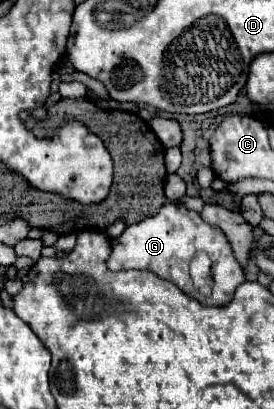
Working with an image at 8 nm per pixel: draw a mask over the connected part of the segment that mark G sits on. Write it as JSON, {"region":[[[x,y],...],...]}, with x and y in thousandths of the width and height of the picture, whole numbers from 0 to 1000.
{"region":[[[606,496],[584,511],[584,521],[569,521],[562,531],[540,531],[540,535],[526,535],[511,545],[467,550],[438,579],[409,584],[409,623],[394,628],[394,658],[409,658],[409,663],[445,663],[445,658],[555,663],[577,677],[650,697],[686,726],[701,726],[701,731],[715,731],[715,736],[730,736],[745,746],[825,746],[847,731],[839,716],[810,716],[796,726],[788,721],[737,721],[701,697],[686,653],[693,653],[693,638],[730,614],[759,619],[759,628],[774,638],[788,638],[788,643],[847,648],[847,663],[861,663],[861,702],[891,687],[883,653],[854,633],[847,609],[839,609],[818,570],[796,555],[745,545],[715,516],[693,516],[657,496]]]}

